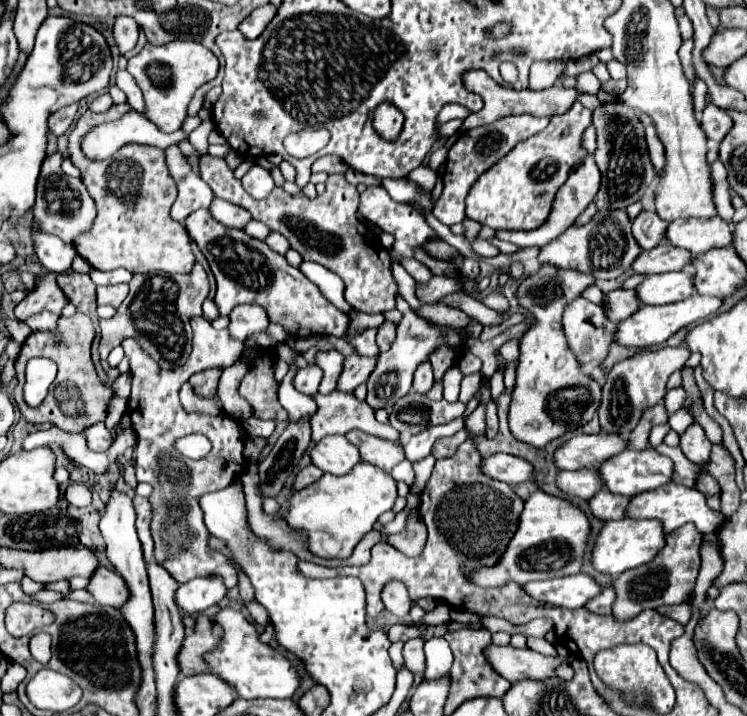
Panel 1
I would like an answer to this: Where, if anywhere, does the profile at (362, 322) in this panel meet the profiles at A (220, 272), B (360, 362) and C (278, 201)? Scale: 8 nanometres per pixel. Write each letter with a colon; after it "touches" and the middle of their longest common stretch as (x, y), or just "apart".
A: touches (347, 324)
B: apart
C: touches (367, 313)

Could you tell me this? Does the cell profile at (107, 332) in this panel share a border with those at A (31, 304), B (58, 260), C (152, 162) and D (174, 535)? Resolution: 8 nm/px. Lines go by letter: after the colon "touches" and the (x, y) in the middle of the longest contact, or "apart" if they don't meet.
A: apart
B: apart
C: touches (163, 270)
D: touches (154, 360)

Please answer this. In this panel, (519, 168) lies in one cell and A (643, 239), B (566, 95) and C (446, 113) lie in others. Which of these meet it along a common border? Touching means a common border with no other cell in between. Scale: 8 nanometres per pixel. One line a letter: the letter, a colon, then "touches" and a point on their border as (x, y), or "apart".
A: apart
B: touches (565, 112)
C: apart

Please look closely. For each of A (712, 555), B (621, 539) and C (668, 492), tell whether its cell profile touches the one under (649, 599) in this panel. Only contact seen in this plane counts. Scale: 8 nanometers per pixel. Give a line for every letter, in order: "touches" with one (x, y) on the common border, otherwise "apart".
A: touches (699, 564)
B: touches (645, 562)
C: touches (684, 524)

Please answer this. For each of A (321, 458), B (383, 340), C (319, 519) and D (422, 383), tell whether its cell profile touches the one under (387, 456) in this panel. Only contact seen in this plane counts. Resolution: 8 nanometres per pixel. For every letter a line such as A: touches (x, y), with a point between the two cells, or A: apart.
A: touches (354, 446)
B: apart
C: touches (376, 466)
D: apart

